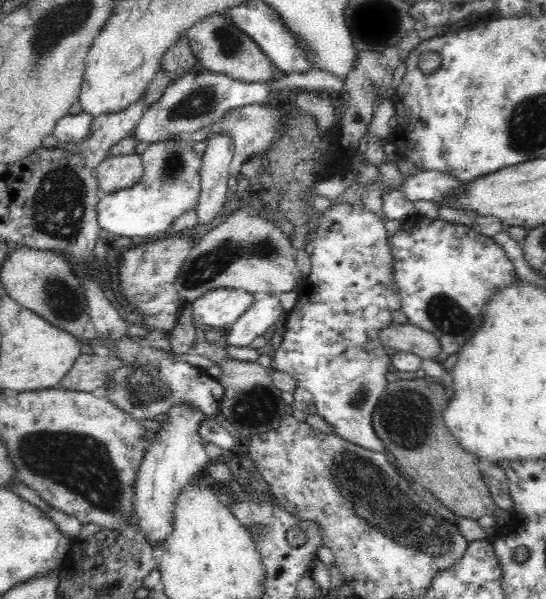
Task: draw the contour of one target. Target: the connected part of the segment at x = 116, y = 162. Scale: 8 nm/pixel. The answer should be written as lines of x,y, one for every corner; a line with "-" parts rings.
140,154
110,156
101,162
96,177
102,195
133,188
144,175

